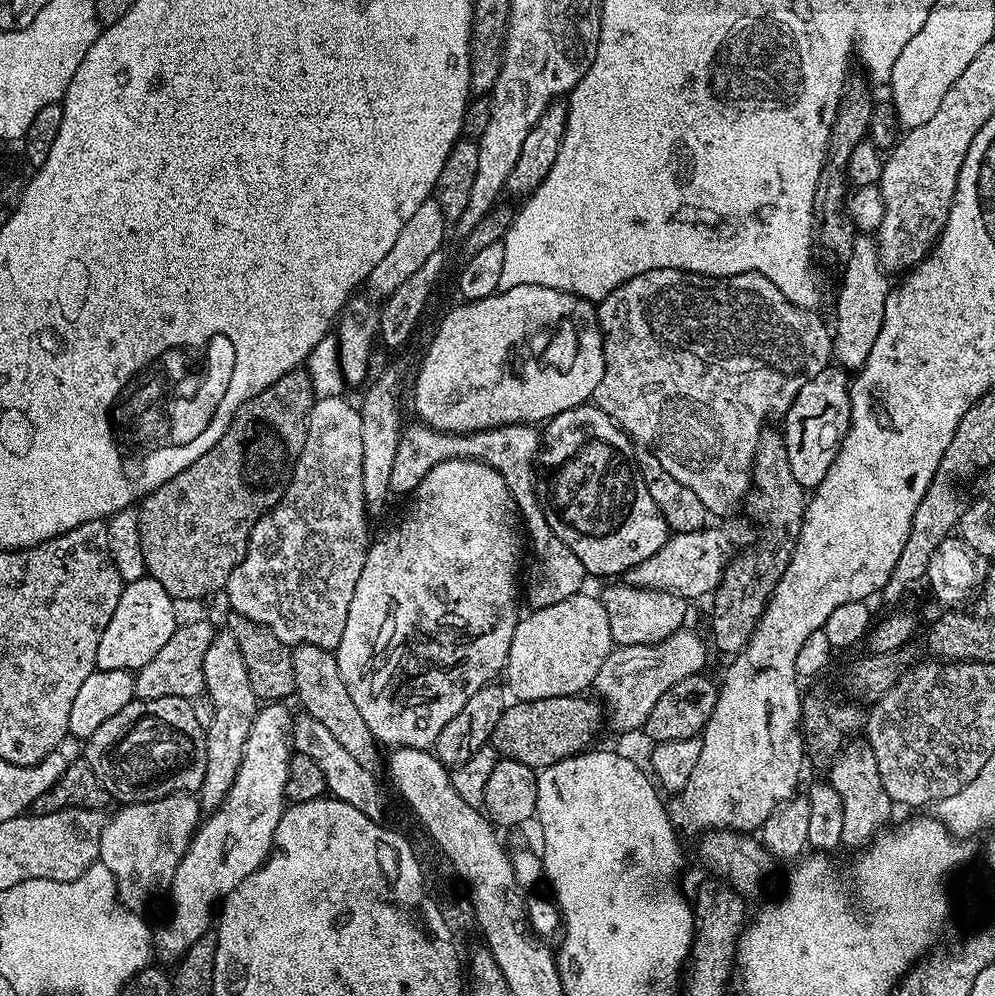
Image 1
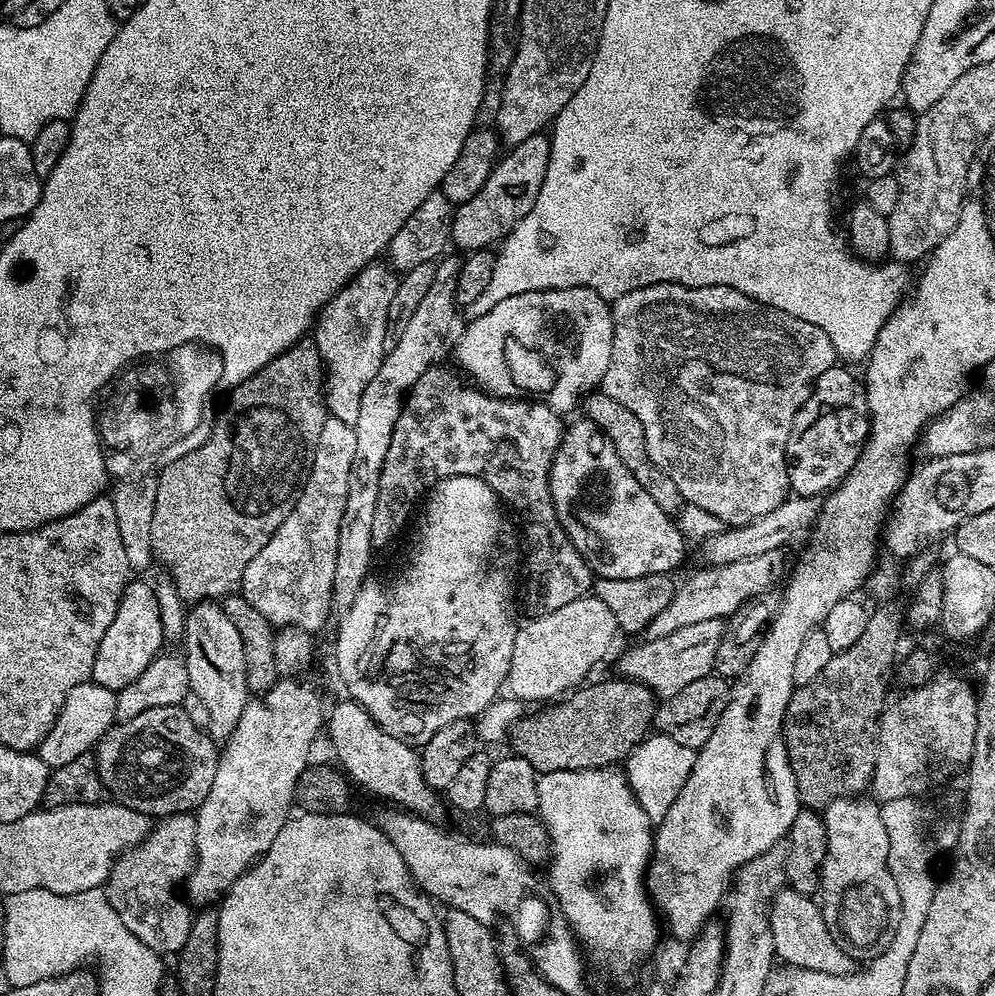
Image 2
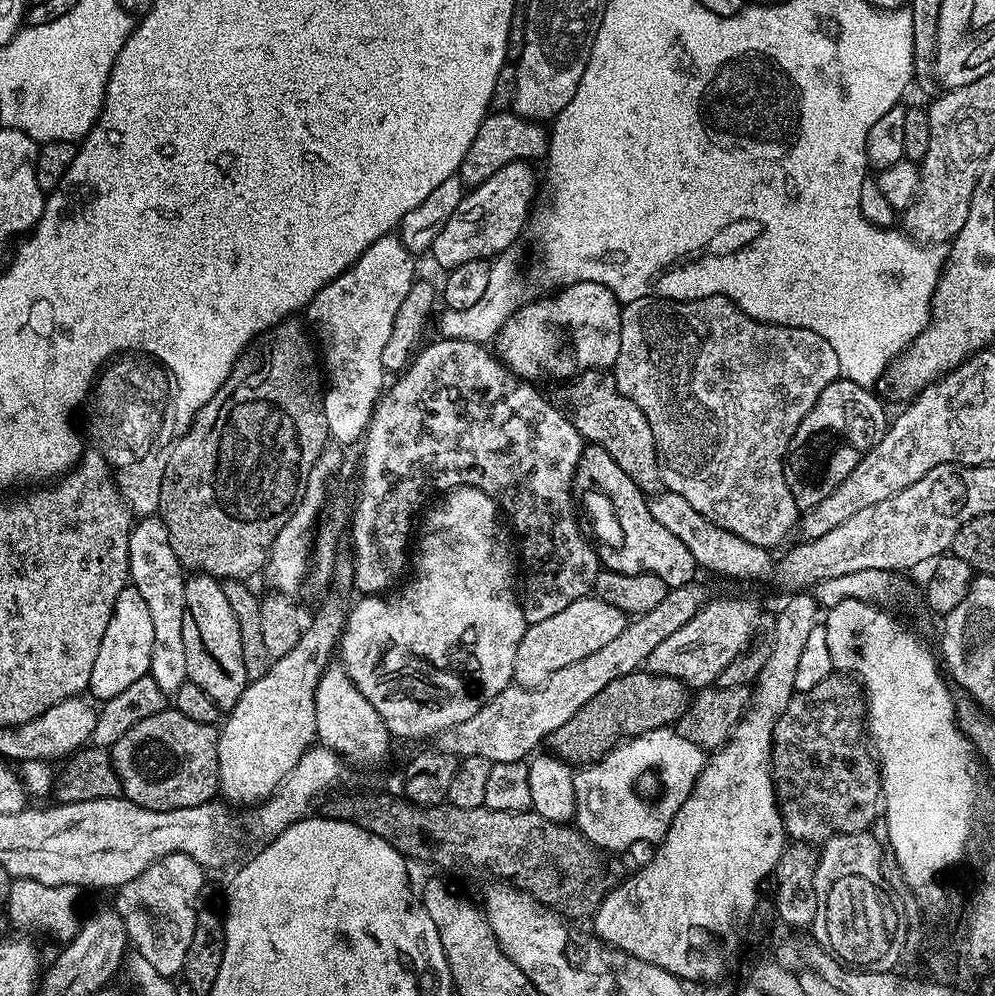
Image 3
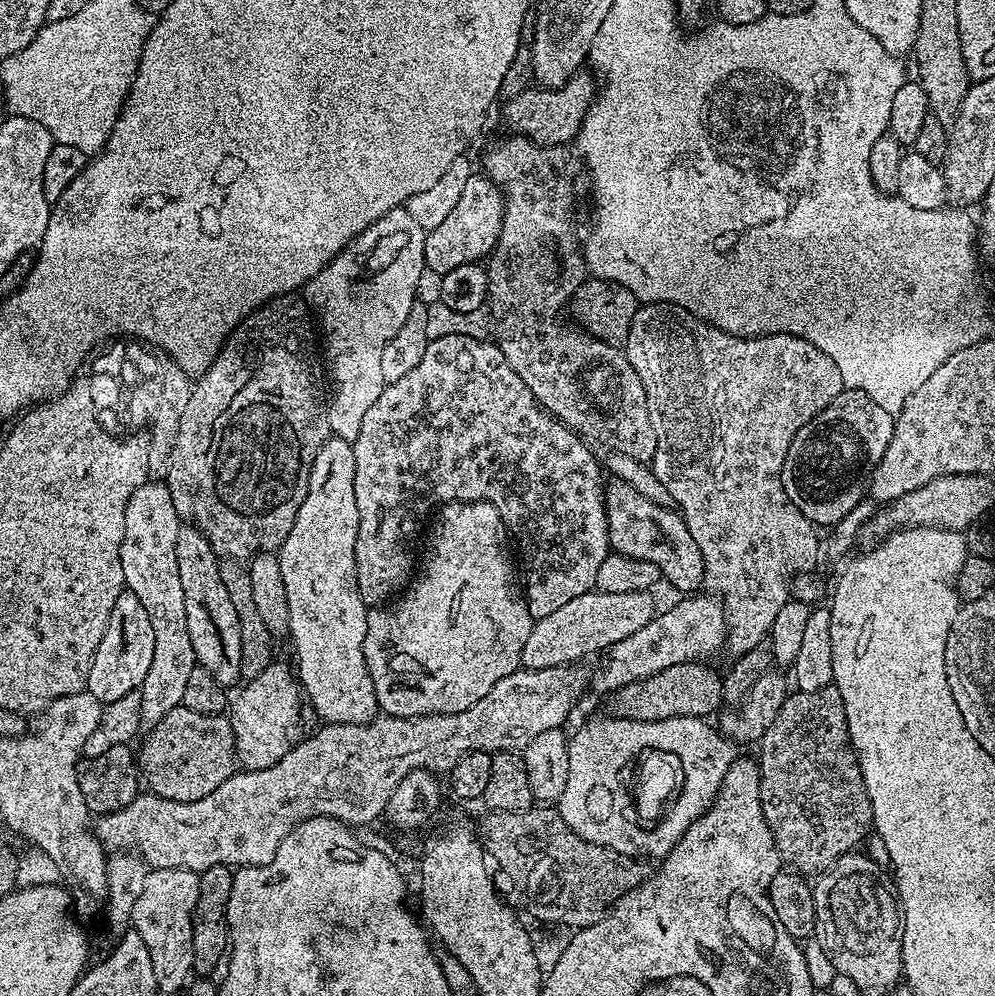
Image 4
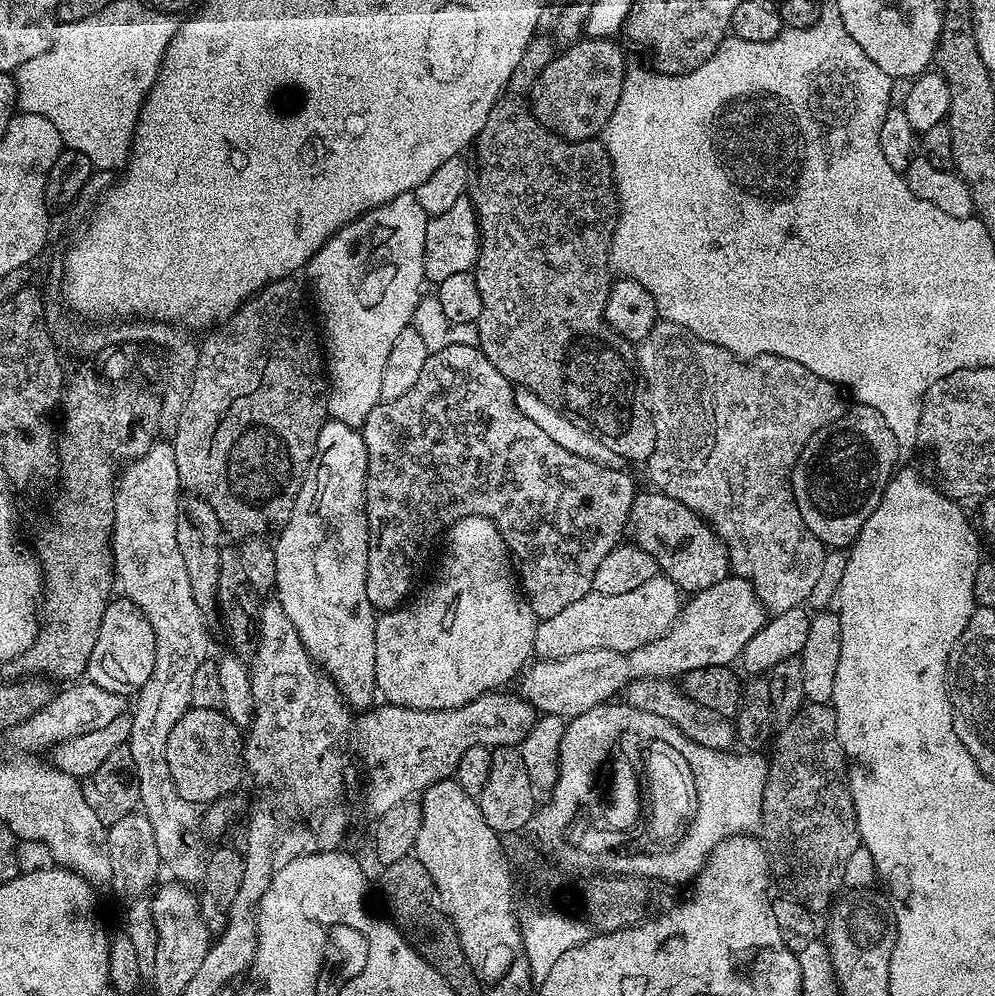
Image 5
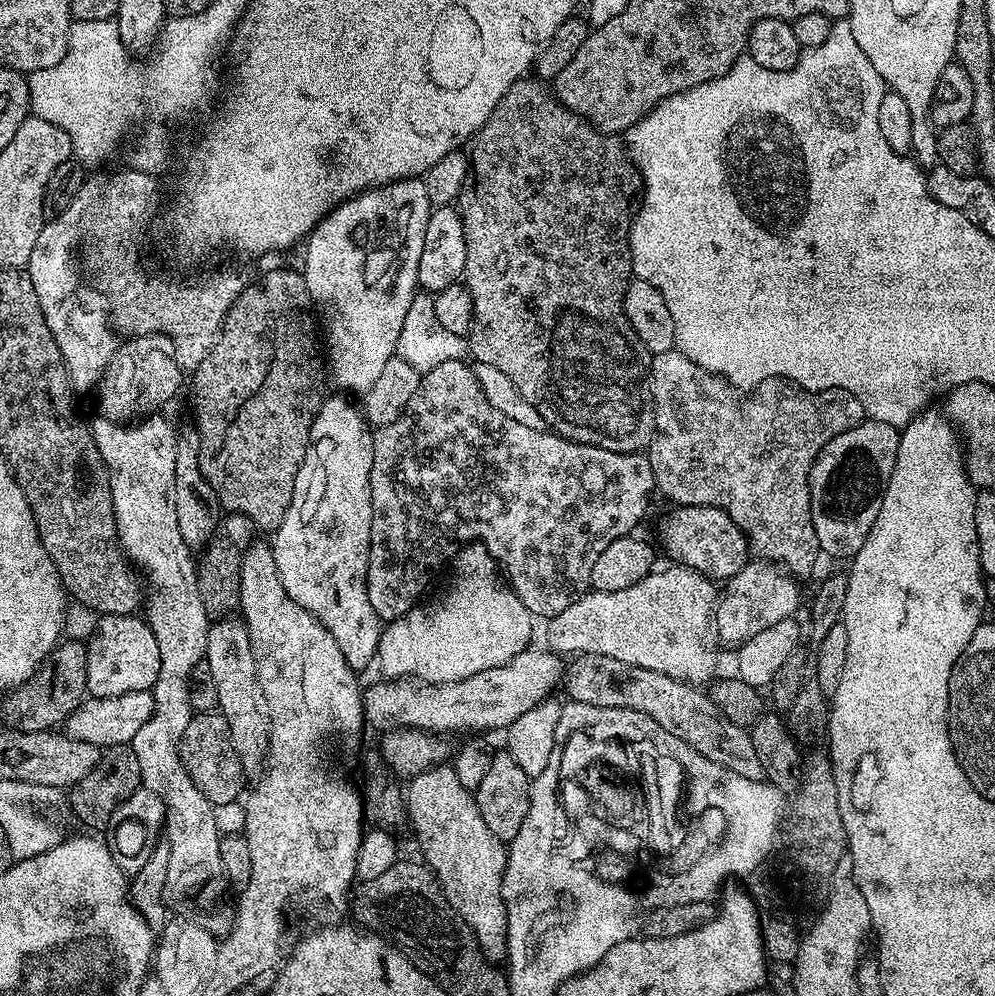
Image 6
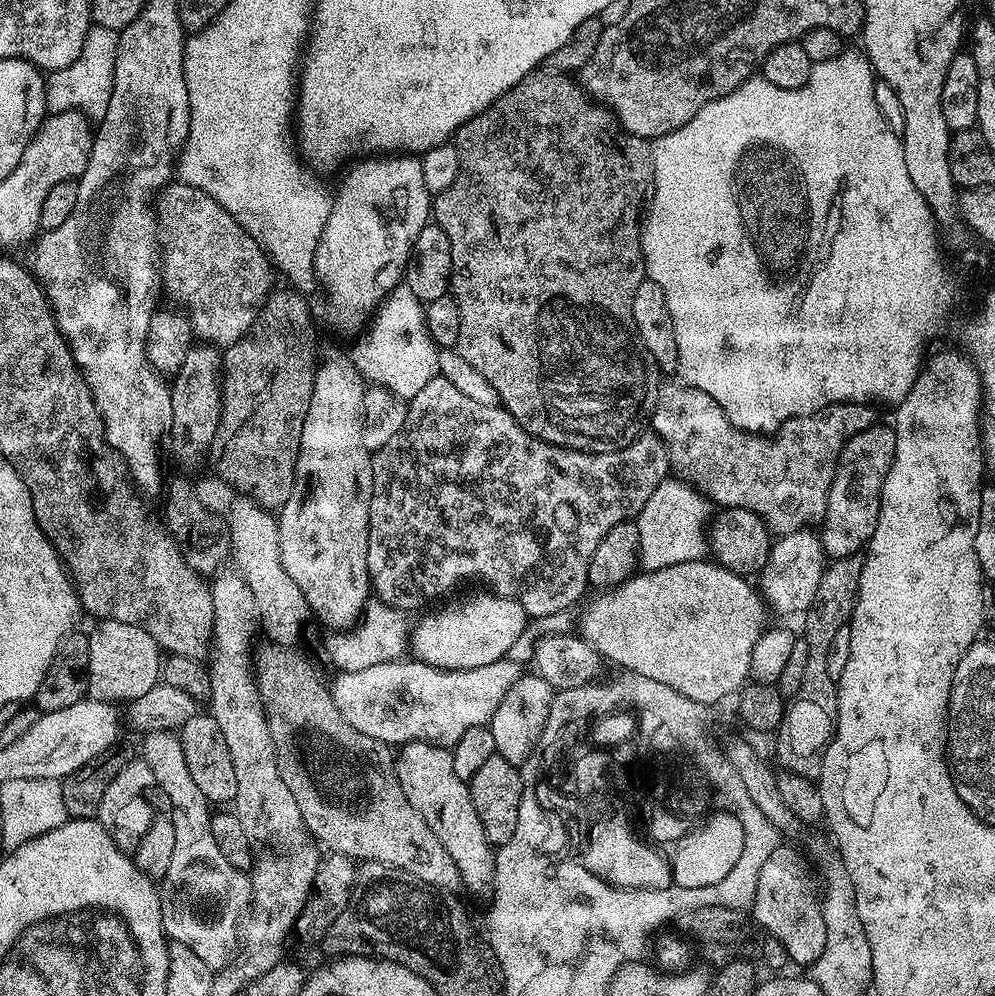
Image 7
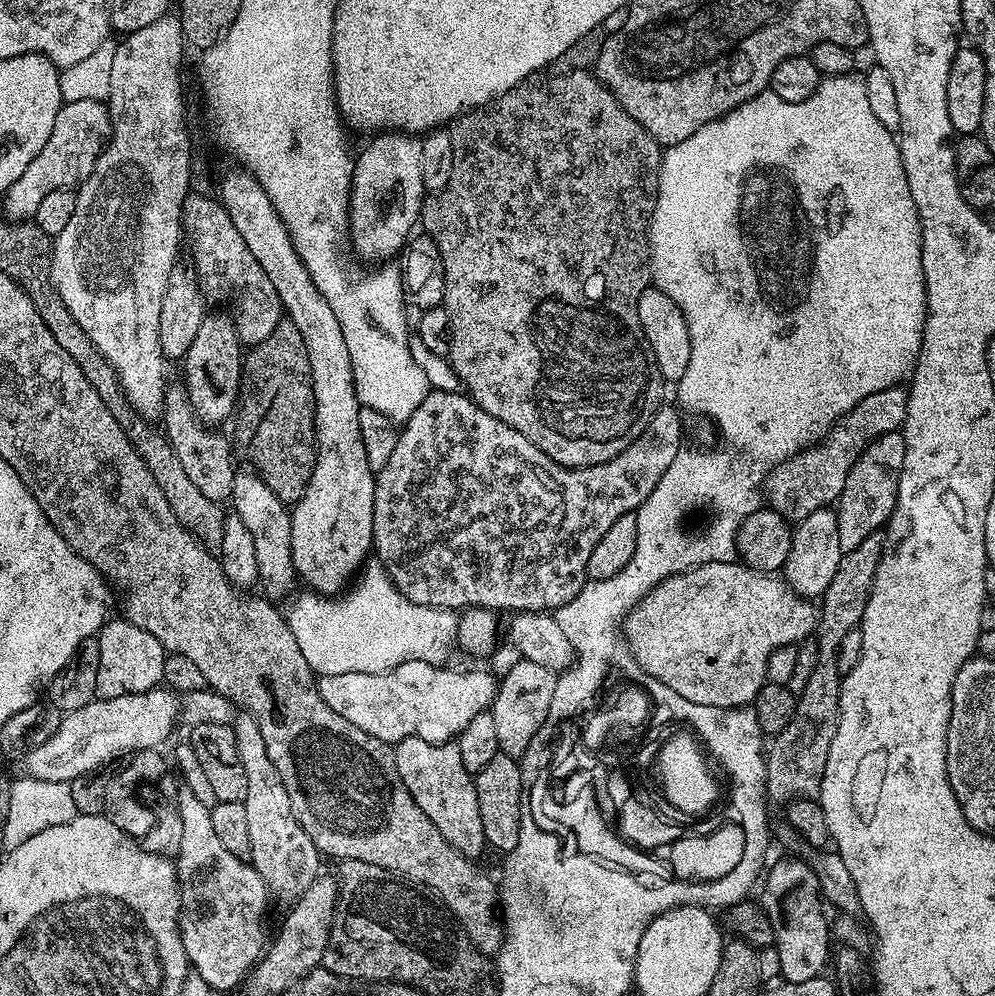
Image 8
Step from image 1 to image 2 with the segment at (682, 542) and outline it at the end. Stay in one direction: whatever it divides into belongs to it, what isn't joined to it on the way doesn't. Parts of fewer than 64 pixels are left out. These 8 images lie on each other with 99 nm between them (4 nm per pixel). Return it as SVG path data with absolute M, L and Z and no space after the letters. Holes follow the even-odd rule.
M793 495L774 510L770 510L770 514L766 514L754 522L725 527L716 536L703 541L703 563L708 566L715 566L730 562L742 562L742 558L754 558L758 554L766 554L766 550L783 549L784 544L790 543L799 532L804 532L807 528L809 531L815 525L821 507L821 497Z

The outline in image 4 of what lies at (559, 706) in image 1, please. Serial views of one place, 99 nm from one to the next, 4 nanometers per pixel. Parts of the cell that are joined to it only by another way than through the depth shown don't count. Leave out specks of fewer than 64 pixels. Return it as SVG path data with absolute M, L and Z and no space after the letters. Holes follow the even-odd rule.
M691 660L678 666L669 666L658 674L645 680L630 682L617 692L611 693L611 715L621 720L641 720L642 722L658 722L666 718L686 718L719 713L724 698L724 677L708 665L708 662ZM721 704L721 705L720 705Z

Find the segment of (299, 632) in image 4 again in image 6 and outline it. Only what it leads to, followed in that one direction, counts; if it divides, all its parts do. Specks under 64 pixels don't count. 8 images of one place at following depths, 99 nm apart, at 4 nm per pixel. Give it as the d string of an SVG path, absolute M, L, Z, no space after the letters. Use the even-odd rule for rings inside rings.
M329 395L325 399L324 405L320 407L319 414L312 419L312 429L308 435L308 453L298 470L298 478L294 482L294 498L290 502L290 510L286 510L286 518L279 528L275 529L273 536L276 537L271 537L270 543L274 554L274 562L278 566L278 574L282 578L282 586L286 586L286 594L290 594L290 598L294 598L294 602L298 602L298 606L302 606L307 612L313 612L322 622L322 626L326 626L326 630L330 630L330 634L334 634L334 642L338 642L338 650L342 650L342 654L351 668L363 670L371 660L373 663L377 659L380 650L380 633L382 631L382 621L378 618L378 614L374 614L374 606L370 606L370 598L366 594L368 555L370 554L370 526L372 525L370 470L372 469L373 429L368 421L364 419L361 409L359 407L352 408L351 402L348 401L351 399L347 395L336 395L340 396Z

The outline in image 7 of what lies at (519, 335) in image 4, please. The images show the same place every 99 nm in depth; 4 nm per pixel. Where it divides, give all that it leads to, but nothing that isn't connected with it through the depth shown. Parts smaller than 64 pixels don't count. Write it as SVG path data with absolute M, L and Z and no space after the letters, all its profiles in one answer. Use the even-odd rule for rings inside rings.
M537 70L526 74L522 82L515 84L506 94L502 94L495 100L486 111L478 113L473 120L468 120L457 130L454 143L460 155L460 173L458 178L454 178L454 186L450 186L445 192L437 192L434 196L434 220L440 225L442 230L450 238L452 247L452 282L450 285L450 295L460 307L460 317L462 318L462 330L458 330L458 342L455 351L470 362L482 374L488 382L492 383L499 394L499 401L502 407L526 429L531 436L536 436L539 440L545 440L547 444L557 444L559 448L578 448L589 452L610 452L617 448L630 446L645 431L646 425L651 421L652 412L656 408L658 390L662 383L662 373L660 367L656 365L656 359L646 350L646 346L641 342L636 334L636 323L634 322L634 294L638 291L638 286L646 279L644 270L644 251L640 245L640 233L642 231L642 209L646 204L646 197L652 191L652 179L654 178L654 166L652 165L652 144L640 136L635 136L624 131L620 126L620 121L608 111L602 104L597 104L579 83L571 75L562 72L549 72L547 70Z

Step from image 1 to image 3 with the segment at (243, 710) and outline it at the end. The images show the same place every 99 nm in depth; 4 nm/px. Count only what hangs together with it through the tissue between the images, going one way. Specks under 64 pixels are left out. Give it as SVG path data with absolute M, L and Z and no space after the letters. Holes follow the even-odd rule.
M192 574L184 582L184 617L182 643L186 645L186 674L221 710L230 710L242 698L249 678L242 663L242 634L238 634L238 618L226 599L224 585L215 576Z

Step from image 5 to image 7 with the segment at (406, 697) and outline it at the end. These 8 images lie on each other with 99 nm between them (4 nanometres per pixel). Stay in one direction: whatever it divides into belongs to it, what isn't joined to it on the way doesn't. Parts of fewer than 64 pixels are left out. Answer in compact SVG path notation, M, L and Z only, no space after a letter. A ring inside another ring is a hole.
M492 590L483 591L457 604L448 604L414 624L410 632L411 655L423 664L453 672L463 668L490 666L490 662L505 659L524 632L526 613L524 607L512 597L497 596Z

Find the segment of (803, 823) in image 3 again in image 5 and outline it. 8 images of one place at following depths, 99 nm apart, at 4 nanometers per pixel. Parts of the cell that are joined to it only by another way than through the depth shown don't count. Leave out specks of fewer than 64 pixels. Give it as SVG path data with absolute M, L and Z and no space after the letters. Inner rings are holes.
M805 703L800 712L794 714L794 718L787 720L781 728L784 729L777 736L775 733L770 744L772 757L766 761L768 777L764 783L758 832L768 854L771 875L788 883L789 890L796 895L794 900L799 907L819 914L829 907L830 901L841 891L844 871L856 848L858 852L861 847L854 802L848 789L848 765L836 737L836 712L831 703Z

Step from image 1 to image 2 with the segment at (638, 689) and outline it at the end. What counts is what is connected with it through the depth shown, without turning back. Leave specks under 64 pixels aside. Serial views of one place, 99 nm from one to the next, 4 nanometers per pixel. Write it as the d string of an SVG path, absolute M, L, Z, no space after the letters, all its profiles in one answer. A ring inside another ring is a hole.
M707 620L694 626L682 626L682 630L674 630L674 634L666 634L666 638L647 639L644 644L636 644L621 654L619 675L625 680L637 680L658 698L678 694L678 690L690 686L690 682L713 675L718 642L724 636L725 627L724 620Z

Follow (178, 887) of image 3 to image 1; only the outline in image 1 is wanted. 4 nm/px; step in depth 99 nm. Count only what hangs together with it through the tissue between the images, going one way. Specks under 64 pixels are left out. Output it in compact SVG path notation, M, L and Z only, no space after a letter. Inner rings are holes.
M178 791L173 796L163 796L150 802L138 802L117 807L117 812L107 817L102 838L100 839L99 863L114 874L116 883L116 899L133 912L143 913L144 907L159 894L160 891L171 889L172 879L178 870L178 862L188 852L188 843L192 835L202 823L200 801L195 795Z

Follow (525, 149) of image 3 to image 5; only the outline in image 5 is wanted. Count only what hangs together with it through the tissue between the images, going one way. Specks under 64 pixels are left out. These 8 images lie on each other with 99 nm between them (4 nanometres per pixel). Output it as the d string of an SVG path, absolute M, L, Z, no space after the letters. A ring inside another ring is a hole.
M581 38L569 43L568 49L538 74L530 93L530 107L538 122L567 140L590 140L603 133L626 79L624 52L616 42L612 38Z

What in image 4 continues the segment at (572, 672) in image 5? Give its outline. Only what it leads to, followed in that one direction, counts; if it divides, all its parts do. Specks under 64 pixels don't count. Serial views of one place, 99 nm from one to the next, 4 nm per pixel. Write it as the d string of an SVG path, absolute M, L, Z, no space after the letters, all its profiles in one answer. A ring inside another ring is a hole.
M685 595L661 616L660 613L653 615L651 622L642 626L642 630L634 630L630 638L622 638L622 642L607 649L605 660L600 664L600 673L594 676L594 688L596 684L598 691L611 694L630 682L650 678L669 666L691 660L703 661L711 652L718 651L720 647L723 649L729 630L723 603L715 595L700 595Z

